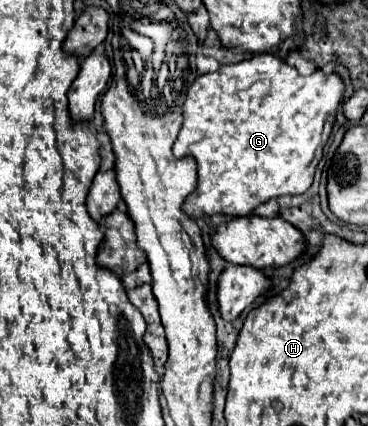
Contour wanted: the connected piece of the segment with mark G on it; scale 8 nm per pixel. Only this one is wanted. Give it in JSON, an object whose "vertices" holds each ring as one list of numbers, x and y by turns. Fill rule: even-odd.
{"vertices":[[257,53,235,65,223,65,215,73,205,73,195,79,187,91,183,105,185,121,173,145,175,157,193,155,197,159,199,183,183,203,189,217,203,213,227,213,233,217,249,215,259,203,281,195,301,195,311,183,315,169,323,157,323,147,331,135,335,115,343,103,345,83,337,73,299,75,285,59,271,53]]}

